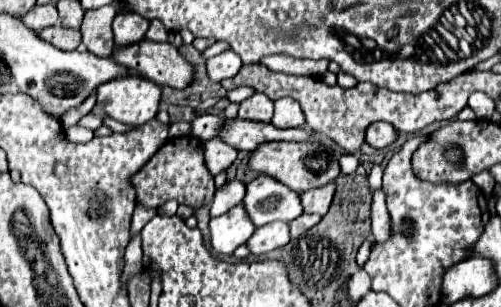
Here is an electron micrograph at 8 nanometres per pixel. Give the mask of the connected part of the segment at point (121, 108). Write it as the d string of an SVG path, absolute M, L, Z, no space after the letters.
M143 75L121 77L121 81L109 81L109 85L101 85L97 89L97 109L105 111L111 119L125 123L129 127L141 127L157 115L157 105L161 99L161 89L153 81Z

